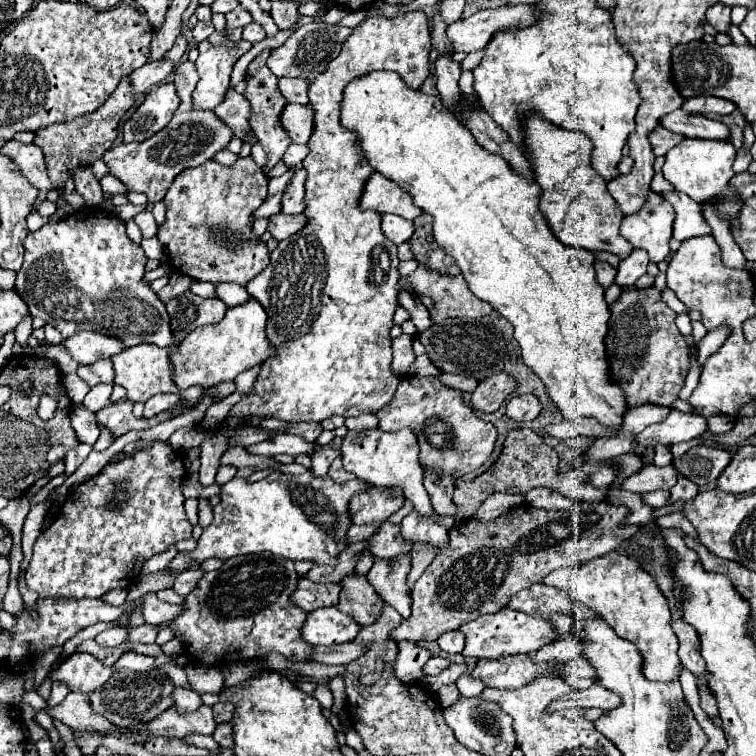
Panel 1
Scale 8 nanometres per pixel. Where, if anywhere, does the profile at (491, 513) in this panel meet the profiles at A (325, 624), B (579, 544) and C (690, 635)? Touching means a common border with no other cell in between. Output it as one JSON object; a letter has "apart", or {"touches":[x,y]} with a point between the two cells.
{"A":"apart","B":{"touches":[499,516]},"C":"apart"}

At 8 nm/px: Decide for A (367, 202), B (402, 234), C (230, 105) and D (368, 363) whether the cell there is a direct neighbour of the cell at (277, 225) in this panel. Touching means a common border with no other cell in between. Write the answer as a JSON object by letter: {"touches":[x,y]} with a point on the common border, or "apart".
{"A":"apart","B":"apart","C":"apart","D":{"touches":[296,231]}}

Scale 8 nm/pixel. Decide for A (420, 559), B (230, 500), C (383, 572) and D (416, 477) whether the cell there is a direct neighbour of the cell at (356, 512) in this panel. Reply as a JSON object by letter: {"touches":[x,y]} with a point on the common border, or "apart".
{"A":"apart","B":{"touches":[348,503]},"C":"apart","D":{"touches":[379,486]}}

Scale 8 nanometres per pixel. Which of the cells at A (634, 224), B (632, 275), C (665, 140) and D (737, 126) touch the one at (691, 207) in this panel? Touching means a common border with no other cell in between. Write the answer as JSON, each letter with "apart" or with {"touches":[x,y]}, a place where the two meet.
{"A":{"touches":[673,211]},"B":"apart","C":"apart","D":"apart"}

